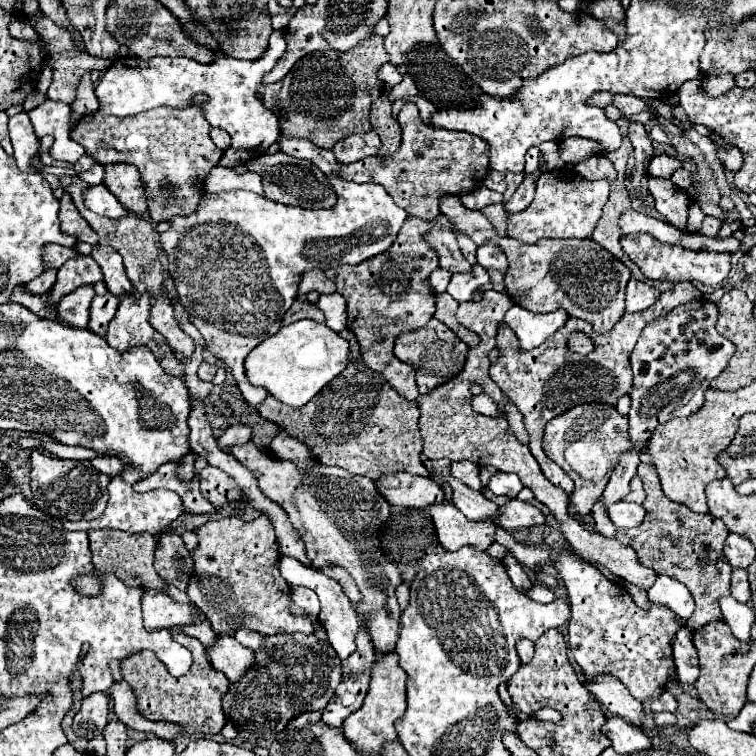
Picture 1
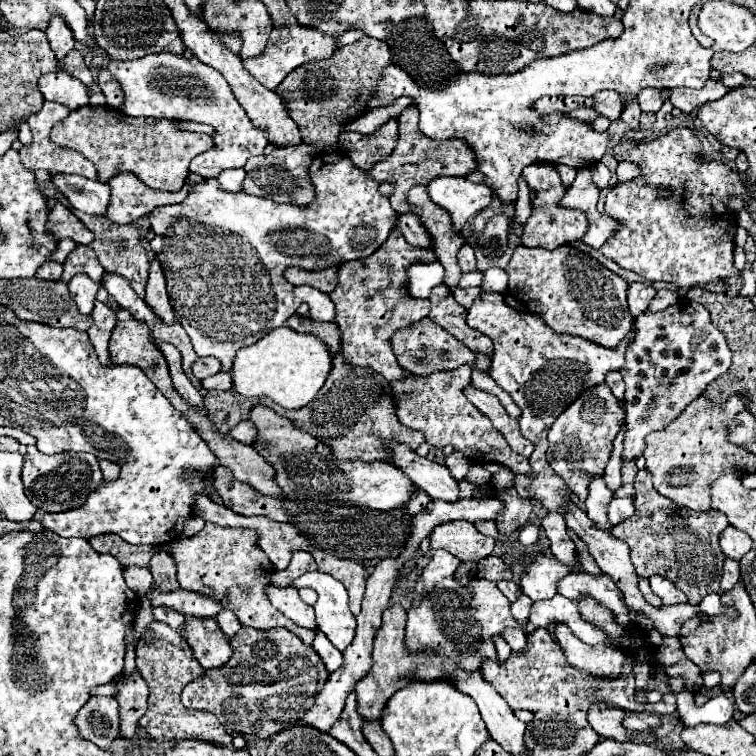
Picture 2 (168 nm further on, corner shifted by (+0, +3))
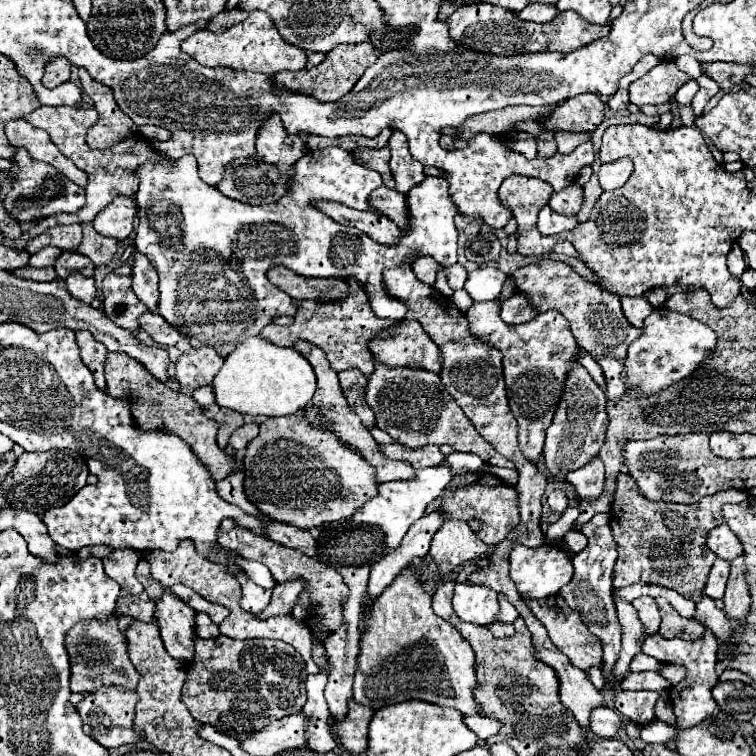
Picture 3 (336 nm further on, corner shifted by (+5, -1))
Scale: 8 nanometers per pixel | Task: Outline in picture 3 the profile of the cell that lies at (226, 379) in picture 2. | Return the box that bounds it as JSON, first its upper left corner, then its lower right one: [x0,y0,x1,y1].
[191,386,215,408]

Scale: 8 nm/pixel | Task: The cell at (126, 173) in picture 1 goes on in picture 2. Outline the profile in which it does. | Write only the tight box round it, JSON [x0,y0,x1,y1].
[104,172,202,224]

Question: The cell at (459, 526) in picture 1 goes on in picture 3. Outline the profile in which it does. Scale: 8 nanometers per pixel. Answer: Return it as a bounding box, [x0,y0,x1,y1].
[429,520,489,572]

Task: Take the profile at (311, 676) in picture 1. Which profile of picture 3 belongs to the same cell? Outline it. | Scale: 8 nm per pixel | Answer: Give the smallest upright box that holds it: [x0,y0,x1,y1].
[181,636,307,742]

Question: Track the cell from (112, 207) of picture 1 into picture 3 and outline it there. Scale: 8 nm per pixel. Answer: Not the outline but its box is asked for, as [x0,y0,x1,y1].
[3,148,85,222]

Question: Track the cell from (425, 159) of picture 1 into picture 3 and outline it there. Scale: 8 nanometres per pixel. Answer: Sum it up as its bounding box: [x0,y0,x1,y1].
[391,130,425,194]

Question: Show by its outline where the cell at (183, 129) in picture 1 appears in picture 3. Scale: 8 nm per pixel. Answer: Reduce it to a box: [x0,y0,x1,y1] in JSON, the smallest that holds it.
[5,106,169,248]

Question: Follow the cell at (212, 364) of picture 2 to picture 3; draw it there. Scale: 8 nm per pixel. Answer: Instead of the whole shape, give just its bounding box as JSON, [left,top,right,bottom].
[175,346,223,388]

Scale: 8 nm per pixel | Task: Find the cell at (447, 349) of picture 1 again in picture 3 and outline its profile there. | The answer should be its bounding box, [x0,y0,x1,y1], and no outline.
[369,320,441,374]

